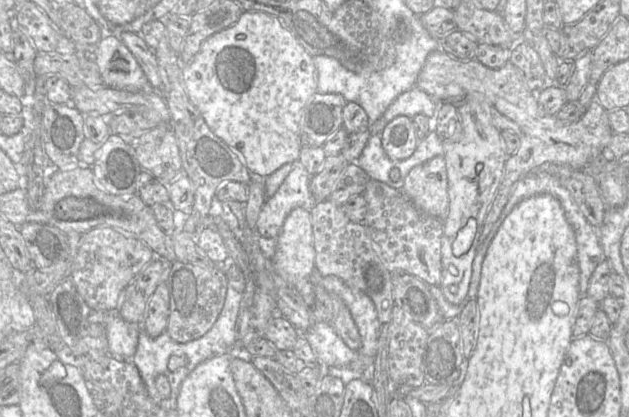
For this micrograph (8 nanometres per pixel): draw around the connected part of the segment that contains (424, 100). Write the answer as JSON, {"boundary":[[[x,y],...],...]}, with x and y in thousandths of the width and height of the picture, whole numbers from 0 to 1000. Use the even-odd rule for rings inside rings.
{"boundary":[[[663,206],[636,225],[614,261],[609,276],[590,295],[587,317],[606,324],[612,302],[631,278],[647,278],[655,285],[663,273],[690,283],[698,247]]]}

